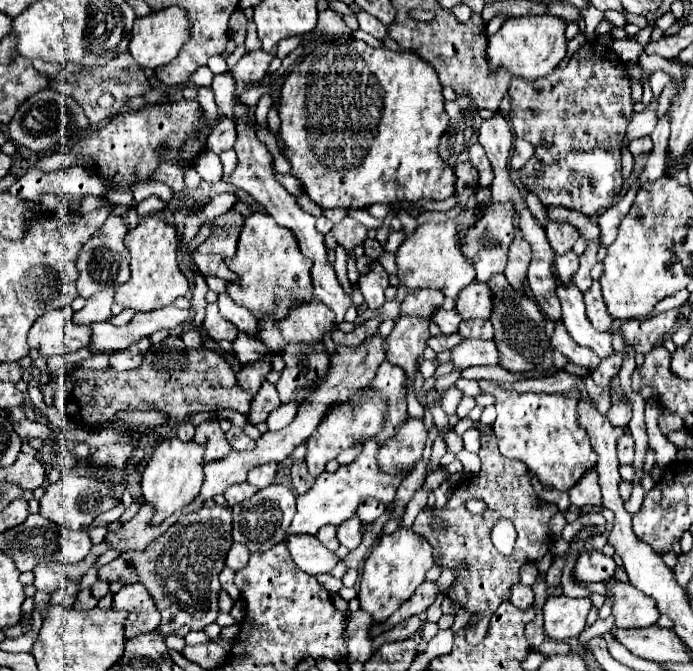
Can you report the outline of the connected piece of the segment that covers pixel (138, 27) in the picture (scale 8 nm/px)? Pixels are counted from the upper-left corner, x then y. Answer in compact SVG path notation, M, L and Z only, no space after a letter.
M170 6L160 12L152 12L146 18L136 18L134 20L134 30L130 38L130 54L136 60L136 64L142 70L156 70L160 66L170 64L176 56L182 44L188 40L188 18L186 12L178 6Z

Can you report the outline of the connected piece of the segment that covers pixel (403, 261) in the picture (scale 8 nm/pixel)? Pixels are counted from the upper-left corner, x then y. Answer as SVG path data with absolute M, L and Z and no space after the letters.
M450 218L444 224L434 224L434 222L422 224L398 248L398 252L396 252L396 266L398 266L396 300L398 302L404 302L406 294L412 290L418 290L418 288L436 288L436 290L442 290L444 296L456 300L458 292L474 280L476 272L474 272L472 264L458 250L456 224L458 224L458 218Z

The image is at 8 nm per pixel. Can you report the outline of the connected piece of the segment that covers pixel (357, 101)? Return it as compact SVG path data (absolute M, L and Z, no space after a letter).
M336 38L332 42L322 42L318 44L294 70L286 76L282 90L280 90L280 132L278 138L284 144L284 156L292 166L292 176L296 176L302 182L304 192L310 196L314 204L320 208L370 208L372 204L396 204L396 202L420 202L420 200L446 200L454 194L454 184L456 184L456 174L450 166L444 164L438 156L438 142L448 128L448 114L444 112L444 96L442 96L442 86L438 80L436 70L424 62L420 56L414 52L394 52L388 48L372 48L364 44L362 40L356 38Z

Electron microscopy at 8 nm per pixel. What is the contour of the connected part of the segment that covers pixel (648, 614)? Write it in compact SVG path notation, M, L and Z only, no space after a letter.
M610 578L606 582L608 590L614 592L614 618L616 628L648 628L656 626L660 612L656 602L650 596L644 596L638 588L632 588L628 582L616 582Z

